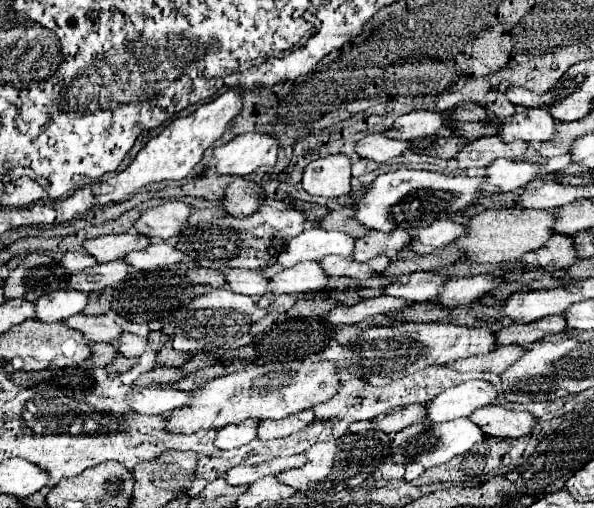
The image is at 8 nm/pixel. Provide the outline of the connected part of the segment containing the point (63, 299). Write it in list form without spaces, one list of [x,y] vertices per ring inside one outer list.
[[[56,290],[40,296],[36,302],[36,320],[40,322],[62,322],[72,314],[78,314],[88,304],[86,292]]]

